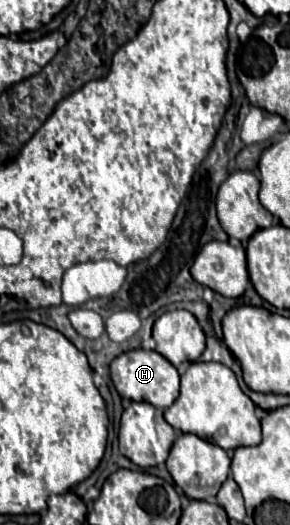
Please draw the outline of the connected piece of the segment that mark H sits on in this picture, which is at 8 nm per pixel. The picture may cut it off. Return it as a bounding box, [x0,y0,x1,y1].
[110,349,180,409]

